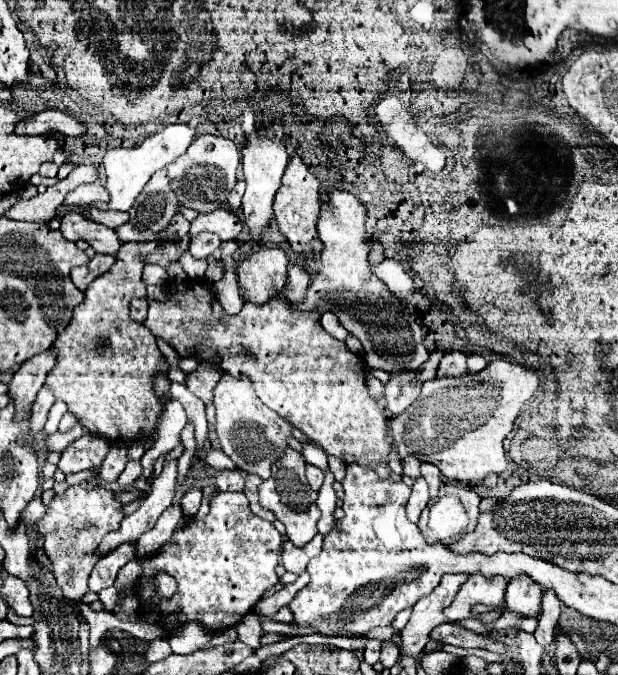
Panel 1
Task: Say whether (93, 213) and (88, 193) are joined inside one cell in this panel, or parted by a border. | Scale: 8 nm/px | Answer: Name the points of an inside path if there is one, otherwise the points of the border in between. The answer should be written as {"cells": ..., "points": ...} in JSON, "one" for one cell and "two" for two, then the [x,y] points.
{"cells":"two","points":[[64,203],[68,206],[91,206],[93,204],[98,205]]}

